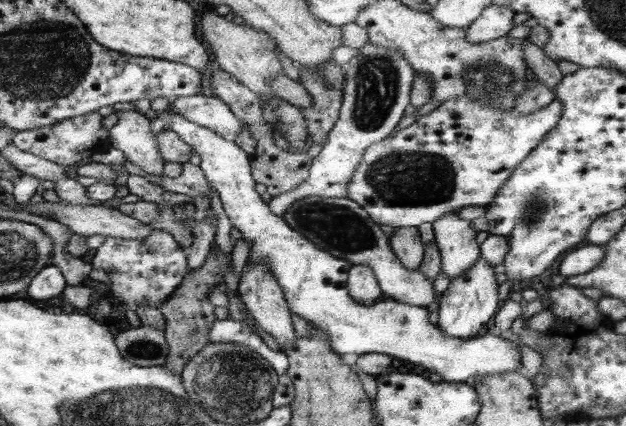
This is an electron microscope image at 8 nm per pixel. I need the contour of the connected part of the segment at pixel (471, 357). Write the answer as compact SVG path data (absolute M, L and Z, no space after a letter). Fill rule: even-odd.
M170 104L163 118L167 122L166 129L174 131L200 155L200 169L210 187L218 192L233 227L242 232L240 240L246 240L251 245L243 271L248 271L254 264L266 264L281 284L290 311L306 319L312 329L324 331L334 351L340 355L383 353L395 360L413 363L428 375L438 373L444 381L470 385L478 376L519 371L520 352L512 340L493 334L474 339L454 339L428 320L427 308L403 304L388 296L372 305L358 303L349 294L348 288L349 269L353 264L318 248L313 240L294 231L260 199L260 193L254 189L256 182L250 175L250 159L233 139L222 137L178 113L172 113Z

